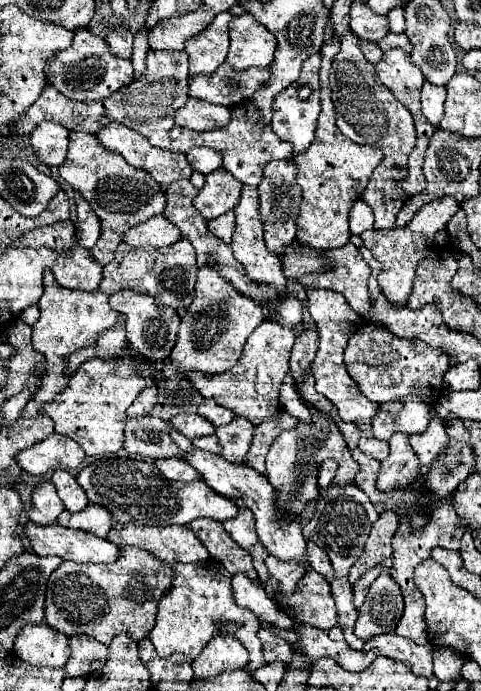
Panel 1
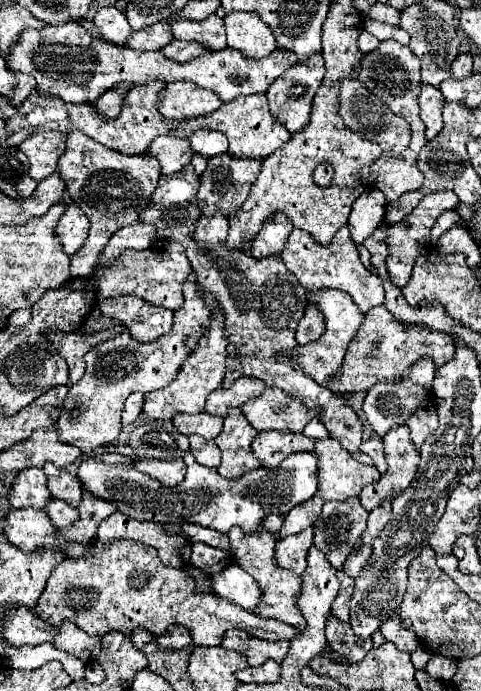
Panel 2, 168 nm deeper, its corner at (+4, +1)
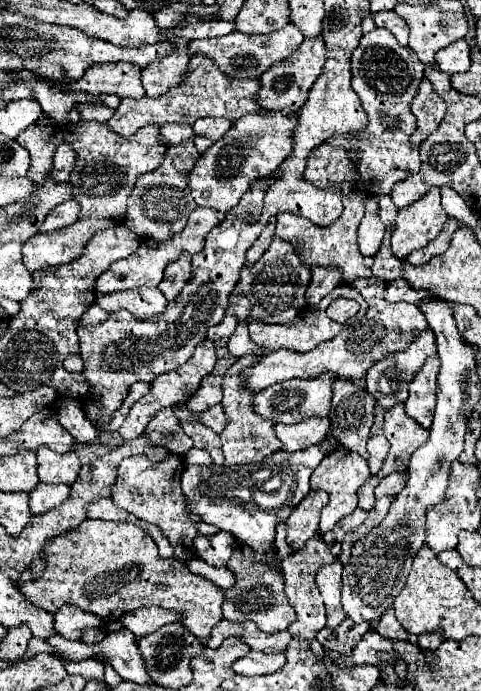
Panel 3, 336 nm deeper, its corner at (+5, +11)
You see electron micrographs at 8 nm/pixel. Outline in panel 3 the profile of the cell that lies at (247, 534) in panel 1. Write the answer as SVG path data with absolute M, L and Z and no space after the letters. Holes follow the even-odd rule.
M238 544L232 552L232 558L228 560L230 572L236 578L236 584L230 590L224 590L224 604L222 604L222 616L230 622L254 622L262 632L274 634L280 630L286 630L294 620L296 612L288 604L284 594L284 580L280 568L272 568L266 564L254 562L254 552L246 544Z

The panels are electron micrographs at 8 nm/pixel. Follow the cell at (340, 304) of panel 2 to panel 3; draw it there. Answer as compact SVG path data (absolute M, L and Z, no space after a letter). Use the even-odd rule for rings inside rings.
M340 284L340 286L334 288L328 296L324 296L324 298L320 300L320 304L316 304L314 308L304 308L304 310L296 316L296 320L292 320L292 322L288 322L288 324L266 324L266 322L248 318L250 338L252 338L258 346L268 348L268 350L270 350L270 348L272 348L272 350L290 348L290 350L294 350L294 352L308 352L308 350L316 348L320 342L326 342L326 340L334 338L336 334L340 334L340 332L344 330L344 324L338 324L338 322L334 322L334 320L330 320L330 318L326 316L326 308L330 306L330 302L336 300L336 298L340 298L340 296L342 296L342 298L352 298L352 300L356 300L356 302L360 304L360 312L358 312L358 314L366 314L366 310L368 310L366 300L364 300L352 286Z

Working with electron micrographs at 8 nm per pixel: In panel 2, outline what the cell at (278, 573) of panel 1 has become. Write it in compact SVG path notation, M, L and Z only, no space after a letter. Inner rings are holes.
M311 526L295 536L285 536L281 540L277 540L277 546L275 546L277 564L295 574L303 574L305 556L307 556L307 550L311 548L311 544L313 544L313 528Z

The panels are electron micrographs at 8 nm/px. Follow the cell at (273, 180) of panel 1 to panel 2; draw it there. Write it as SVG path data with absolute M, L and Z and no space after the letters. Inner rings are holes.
M275 212L263 226L261 232L255 236L253 246L251 246L251 256L255 258L271 258L271 256L281 256L283 246L293 230L291 220L285 214Z

